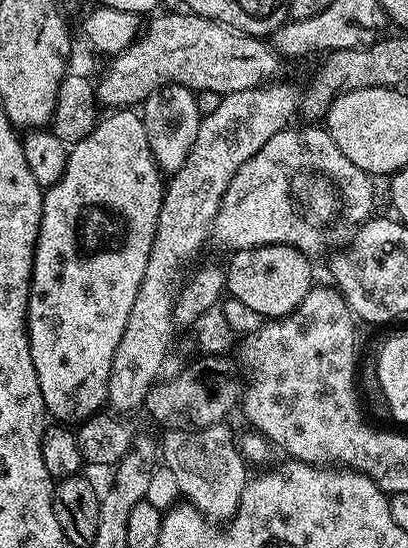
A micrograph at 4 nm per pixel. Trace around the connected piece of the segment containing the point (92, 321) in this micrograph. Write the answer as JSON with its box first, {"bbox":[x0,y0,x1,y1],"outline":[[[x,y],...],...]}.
{"bbox":[26,107,164,423],"outline":[[[130,107],[115,109],[106,116],[99,120],[88,136],[77,141],[75,145],[69,146],[66,154],[66,166],[60,175],[60,179],[43,192],[42,218],[38,224],[38,242],[34,245],[34,266],[30,280],[30,302],[26,312],[26,326],[30,336],[32,363],[36,367],[36,375],[40,379],[40,391],[44,395],[46,411],[58,423],[81,423],[97,414],[107,404],[106,392],[112,371],[112,359],[116,355],[116,347],[120,347],[120,337],[124,335],[128,315],[132,315],[132,303],[136,303],[140,283],[146,274],[152,243],[156,239],[156,223],[160,219],[164,174],[158,168],[154,152],[148,147],[148,135],[144,131],[141,116]]]}

